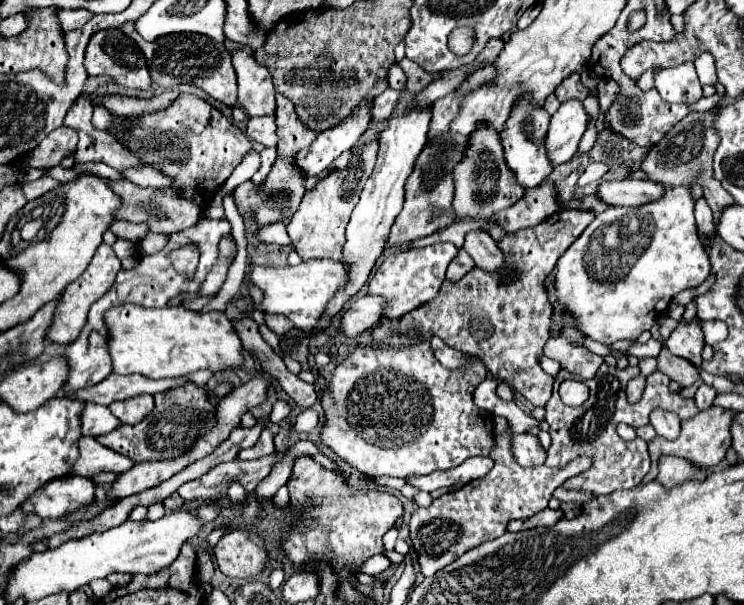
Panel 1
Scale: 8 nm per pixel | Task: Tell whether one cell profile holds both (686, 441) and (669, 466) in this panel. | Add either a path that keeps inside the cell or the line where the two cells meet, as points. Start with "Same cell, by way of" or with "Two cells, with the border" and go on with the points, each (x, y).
Two cells, with the border (656, 480), (659, 473), (658, 463), (663, 456), (679, 457), (691, 463), (691, 466), (710, 471)

